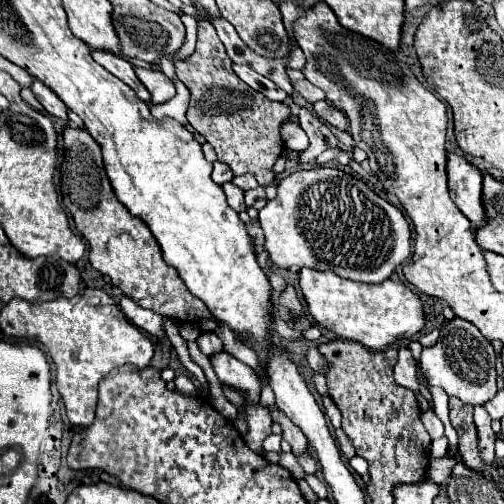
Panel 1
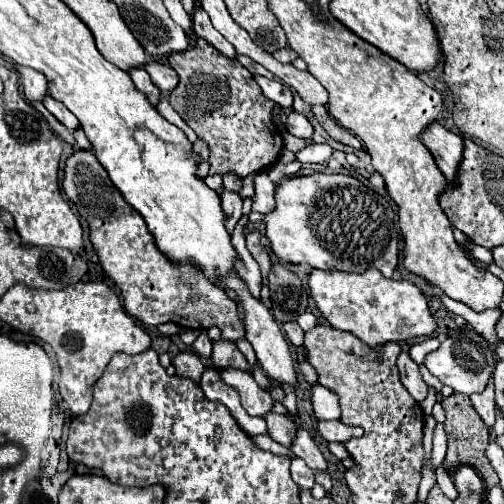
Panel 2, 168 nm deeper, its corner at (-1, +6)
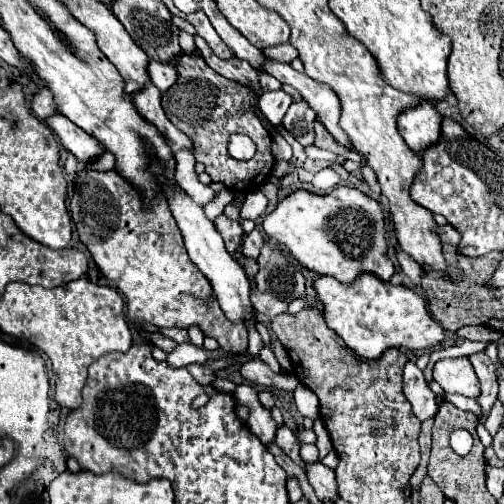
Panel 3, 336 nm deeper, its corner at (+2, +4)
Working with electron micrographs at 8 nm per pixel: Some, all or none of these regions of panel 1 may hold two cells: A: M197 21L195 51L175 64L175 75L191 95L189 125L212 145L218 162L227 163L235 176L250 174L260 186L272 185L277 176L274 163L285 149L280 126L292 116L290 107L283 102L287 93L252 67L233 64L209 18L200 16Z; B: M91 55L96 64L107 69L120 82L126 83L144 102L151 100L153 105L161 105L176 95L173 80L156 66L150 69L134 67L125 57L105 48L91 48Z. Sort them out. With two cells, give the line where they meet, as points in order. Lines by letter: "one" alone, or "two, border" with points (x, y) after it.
A: two, border (232, 63), (231, 69), (247, 84), (271, 100), (282, 102)
B: two, border (135, 67), (135, 74), (149, 92), (151, 99)

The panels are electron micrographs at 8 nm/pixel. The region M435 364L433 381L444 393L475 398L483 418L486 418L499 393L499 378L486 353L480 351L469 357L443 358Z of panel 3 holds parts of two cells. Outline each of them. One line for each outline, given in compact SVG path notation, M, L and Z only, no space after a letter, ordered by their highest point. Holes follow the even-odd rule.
M484 351L469 356L480 383L481 392L475 397L483 418L486 418L497 400L499 393L499 378L490 358Z
M469 357L443 358L435 364L433 381L440 385L444 393L475 398L481 392L478 376Z

